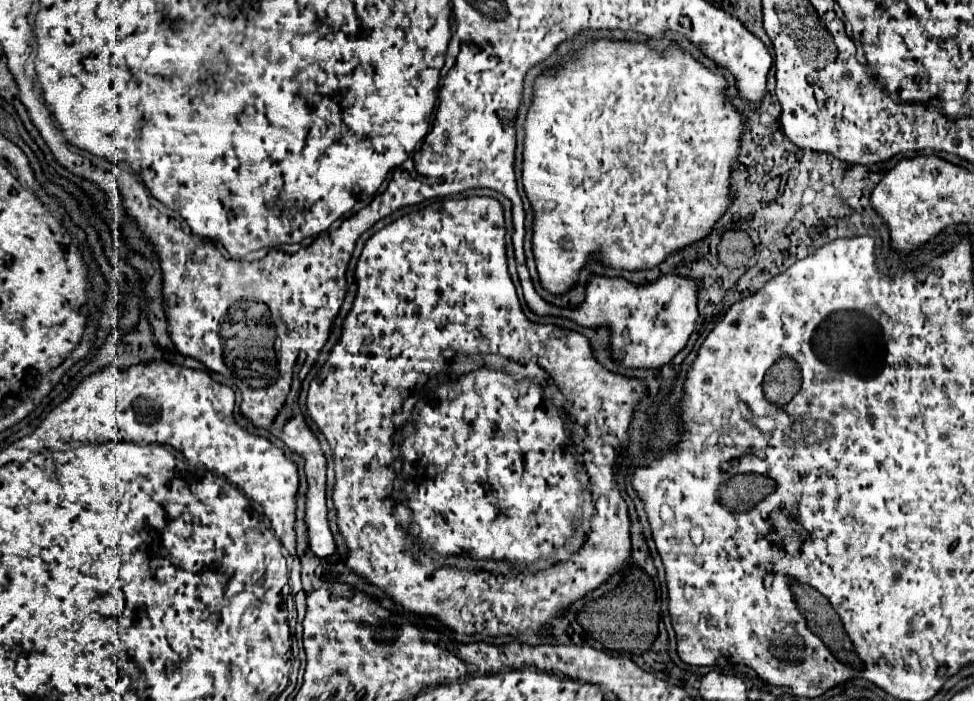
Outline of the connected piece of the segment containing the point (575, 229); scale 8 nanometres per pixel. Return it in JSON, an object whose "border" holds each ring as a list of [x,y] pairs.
{"border":[[[608,40],[590,42],[586,44],[584,52],[576,58],[570,58],[562,66],[562,70],[544,72],[534,84],[534,100],[530,104],[526,126],[524,126],[526,140],[524,140],[522,182],[536,214],[534,238],[532,238],[536,268],[542,286],[552,294],[564,294],[566,290],[570,290],[578,280],[578,270],[586,264],[590,256],[614,268],[646,270],[658,266],[674,250],[698,242],[708,232],[712,232],[714,222],[726,212],[730,204],[730,196],[728,196],[730,170],[732,170],[732,160],[738,154],[738,140],[744,132],[744,118],[726,100],[724,96],[726,80],[722,76],[712,74],[708,68],[704,68],[700,62],[696,62],[690,54],[682,52],[680,48],[668,48],[664,54],[658,54],[646,48],[644,44],[626,44],[626,42],[608,42]]]}

